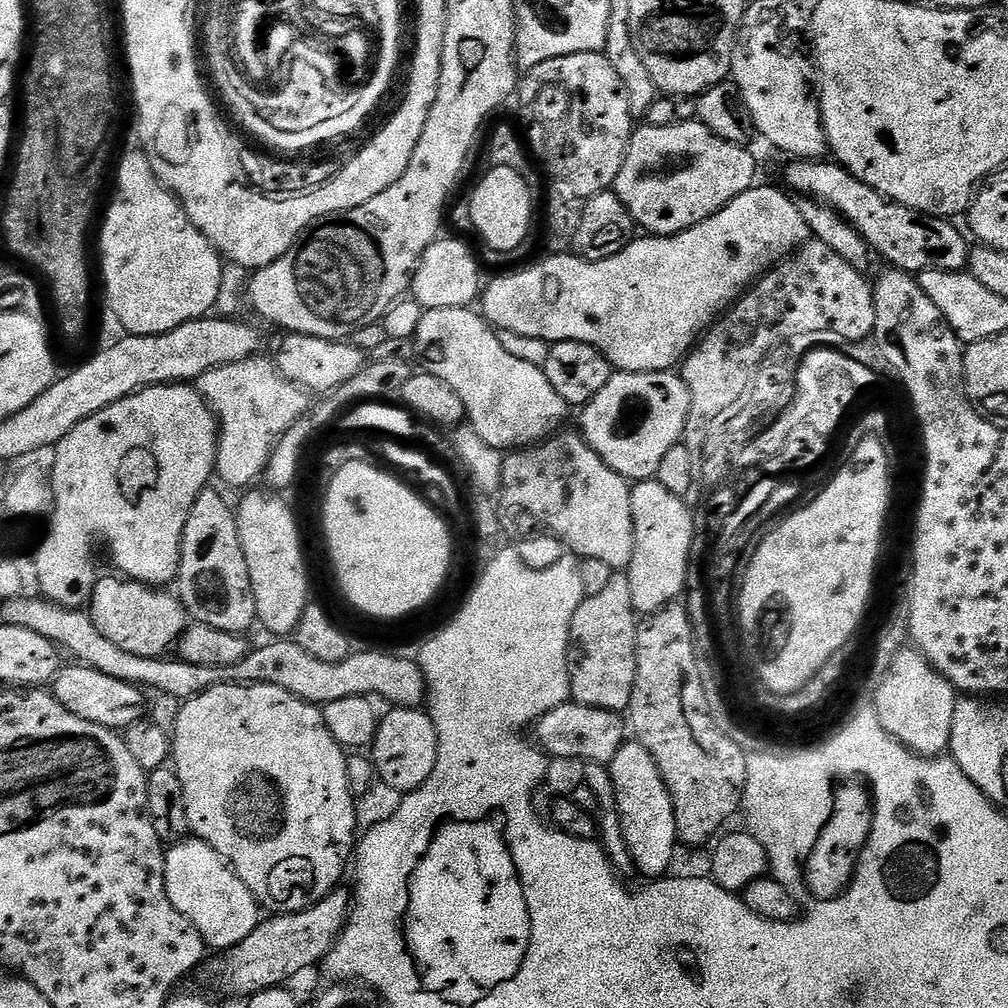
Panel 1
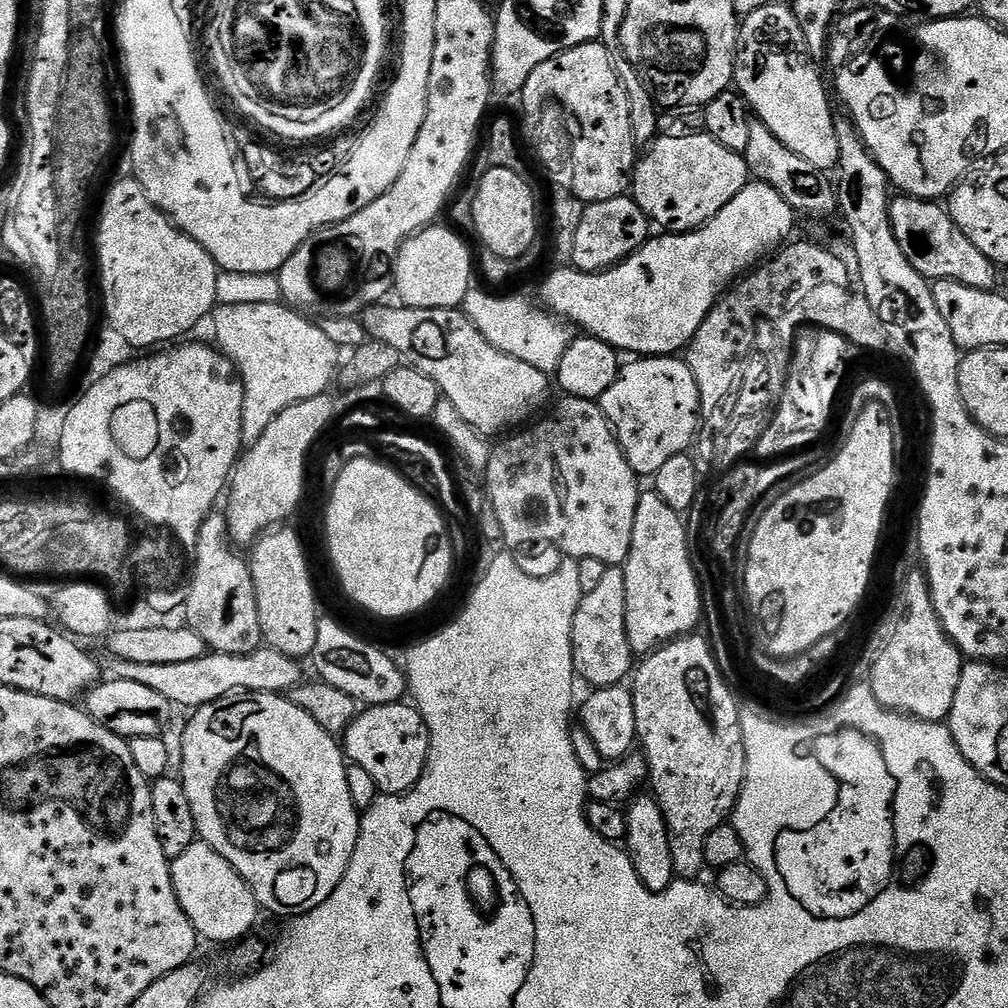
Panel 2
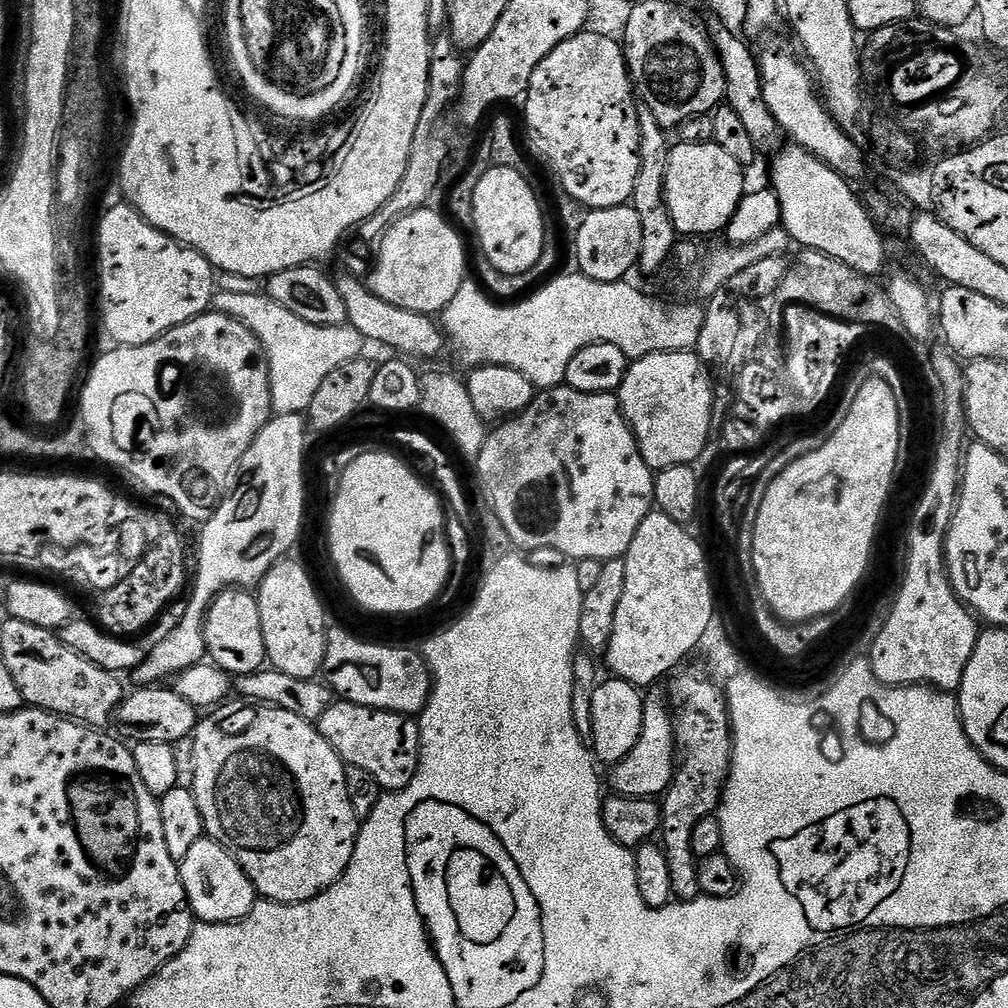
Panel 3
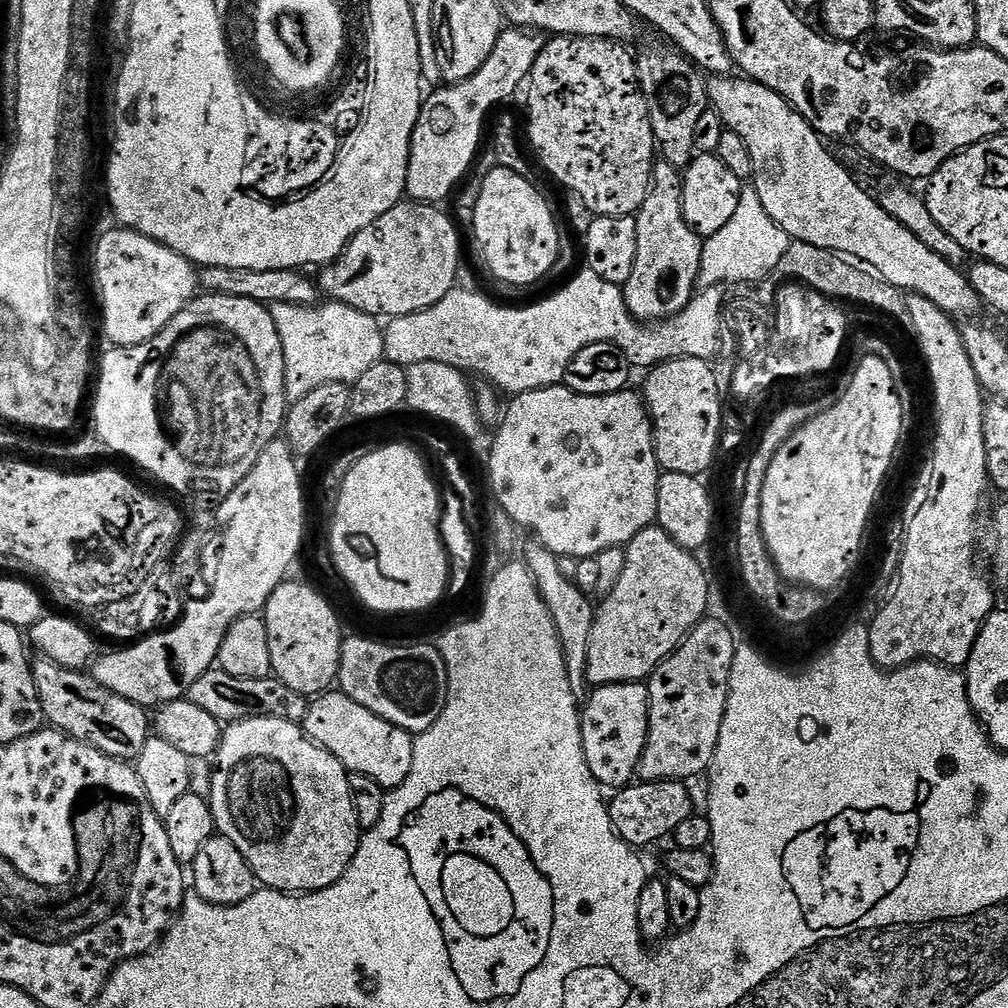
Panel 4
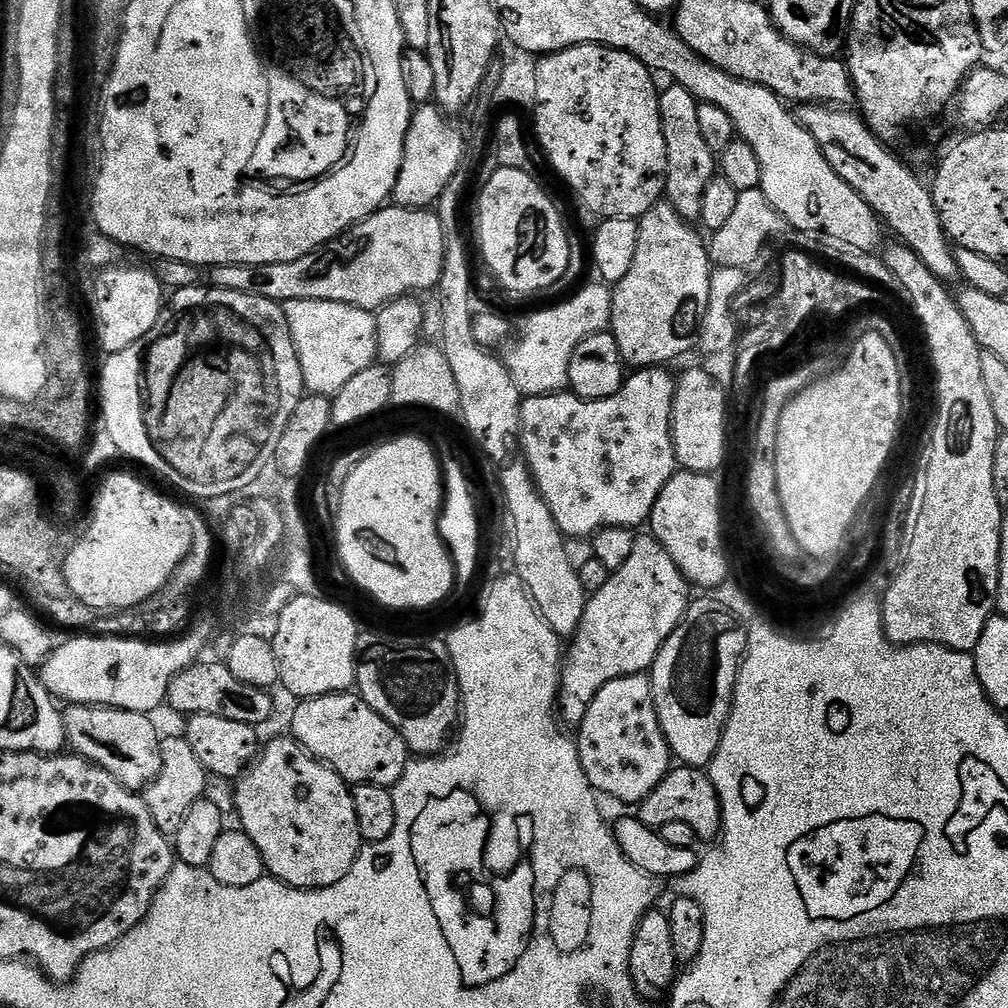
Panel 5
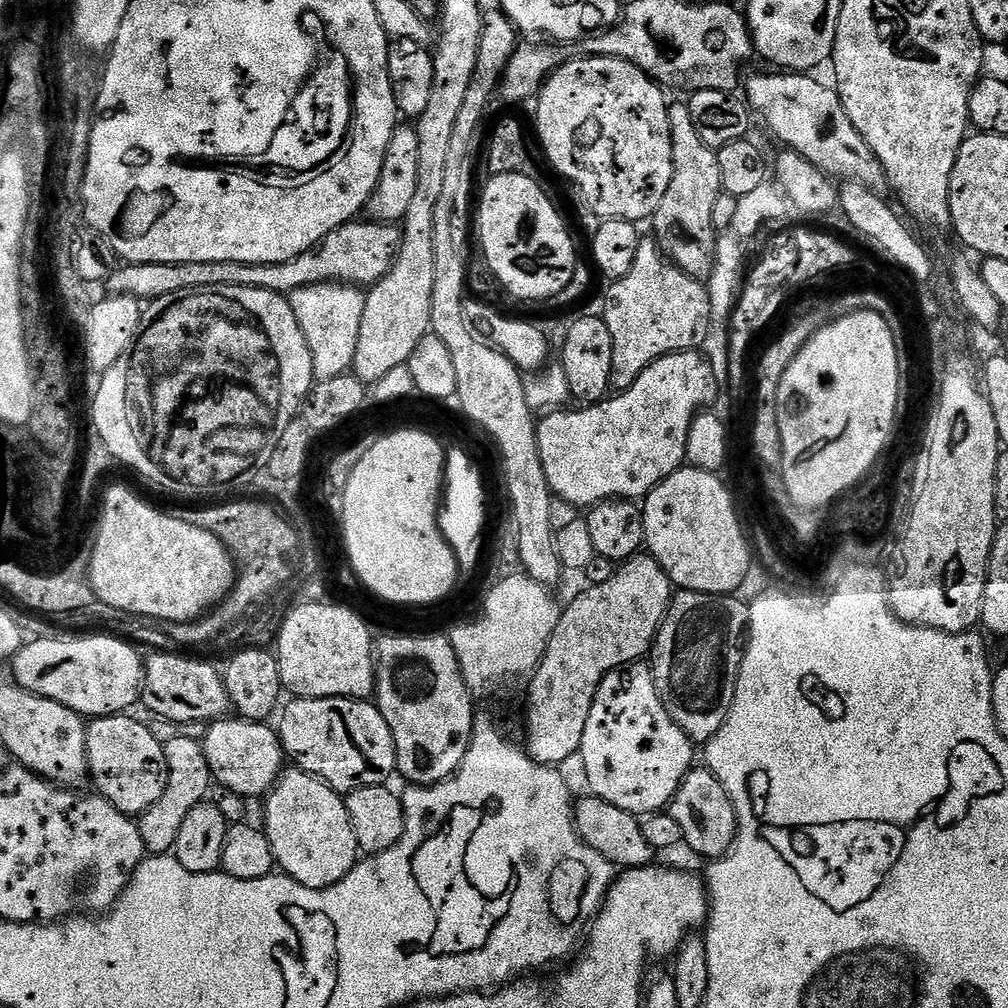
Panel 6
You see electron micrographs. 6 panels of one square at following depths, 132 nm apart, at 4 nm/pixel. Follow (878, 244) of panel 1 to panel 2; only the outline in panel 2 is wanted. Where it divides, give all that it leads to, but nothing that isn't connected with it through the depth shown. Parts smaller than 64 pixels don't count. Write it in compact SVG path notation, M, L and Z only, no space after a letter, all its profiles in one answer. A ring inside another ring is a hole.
M900 194L897 197L897 200L895 197L888 205L894 238L898 238L898 246L902 246L902 254L906 254L906 262L910 262L910 266L914 266L914 270L918 270L918 274L922 274L929 282L953 280L987 292L991 292L997 287L997 265L993 264L990 258L986 258L986 254L982 254L982 250L978 250L978 246L974 246L974 242L970 242L970 238L966 238L966 234L962 234L962 230L939 203L920 200L917 196Z

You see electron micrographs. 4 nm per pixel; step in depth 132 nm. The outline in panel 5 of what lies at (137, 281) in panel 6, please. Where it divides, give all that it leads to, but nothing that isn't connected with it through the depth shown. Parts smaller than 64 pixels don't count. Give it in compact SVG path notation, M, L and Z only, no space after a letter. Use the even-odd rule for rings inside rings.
M385 206L380 209L380 211L375 212L372 216L368 216L365 220L361 220L360 223L356 224L353 228L349 228L347 232L344 232L340 236L334 237L328 244L324 244L321 248L315 248L310 254L306 254L302 258L298 258L294 262L270 262L269 264L222 264L211 269L212 280L211 283L218 288L225 288L226 290L234 290L238 294L250 294L251 296L257 296L258 298L266 298L267 300L272 300L276 304L283 306L286 302L306 302L307 300L321 300L322 302L346 302L350 306L358 306L362 310L366 310L370 313L377 313L380 309L386 307L390 302L395 300L403 300L405 298L411 297L413 294L420 294L416 292L428 292L437 287L440 283L440 275L442 274L442 266L444 265L444 231L442 230L442 222L440 221L439 215L435 211L425 210L422 208L401 208L399 206Z

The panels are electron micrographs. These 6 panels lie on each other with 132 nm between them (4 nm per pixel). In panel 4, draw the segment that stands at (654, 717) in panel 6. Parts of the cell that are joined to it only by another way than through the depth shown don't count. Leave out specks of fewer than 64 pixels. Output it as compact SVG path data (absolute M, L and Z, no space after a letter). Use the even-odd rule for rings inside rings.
M644 682L631 684L601 684L595 689L592 697L587 697L588 705L583 705L580 714L580 733L582 734L582 750L586 758L586 766L590 766L590 774L605 789L619 790L633 783L640 767L640 759L646 750L648 737L648 686Z

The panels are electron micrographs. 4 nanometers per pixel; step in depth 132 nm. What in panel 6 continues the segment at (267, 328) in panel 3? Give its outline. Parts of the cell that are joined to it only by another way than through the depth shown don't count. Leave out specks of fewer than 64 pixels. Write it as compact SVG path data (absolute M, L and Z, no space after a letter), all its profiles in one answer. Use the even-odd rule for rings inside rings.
M337 283L306 286L288 296L294 318L298 318L302 334L306 334L317 381L338 378L352 368L358 350L358 332L362 330L365 299L365 293L359 287Z

